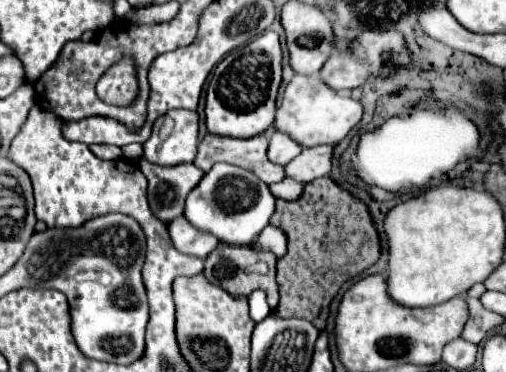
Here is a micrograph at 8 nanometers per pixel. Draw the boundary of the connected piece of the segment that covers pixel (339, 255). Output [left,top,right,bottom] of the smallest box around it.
[269,176,379,330]

